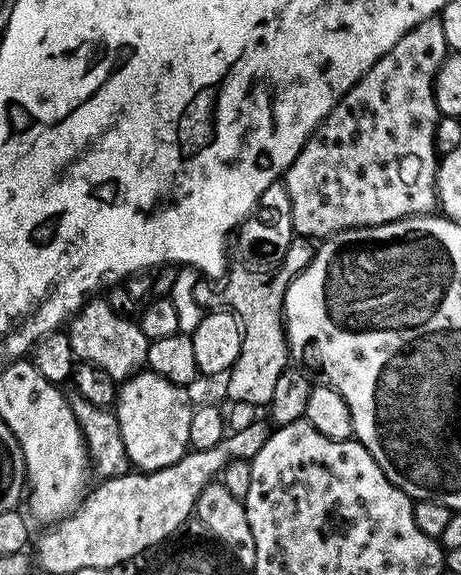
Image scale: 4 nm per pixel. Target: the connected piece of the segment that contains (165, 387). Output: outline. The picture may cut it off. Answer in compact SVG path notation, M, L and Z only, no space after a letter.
M139 370L133 376L121 381L116 388L116 415L120 434L124 442L124 450L128 454L131 465L140 472L155 472L164 466L172 466L180 457L185 456L190 448L188 430L192 426L192 414L195 405L190 404L190 396L185 387L168 382L168 378L160 378L160 374L149 370Z

